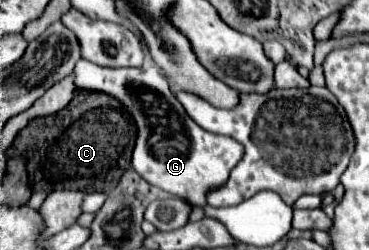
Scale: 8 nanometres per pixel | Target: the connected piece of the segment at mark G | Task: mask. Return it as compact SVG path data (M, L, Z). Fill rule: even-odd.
M81 60L71 74L77 88L113 94L113 98L117 98L117 102L129 110L129 116L137 126L137 142L133 148L131 166L153 186L171 192L189 204L203 206L205 192L221 186L229 178L233 166L237 166L245 154L245 148L235 138L209 134L197 126L175 98L157 66L103 68Z

